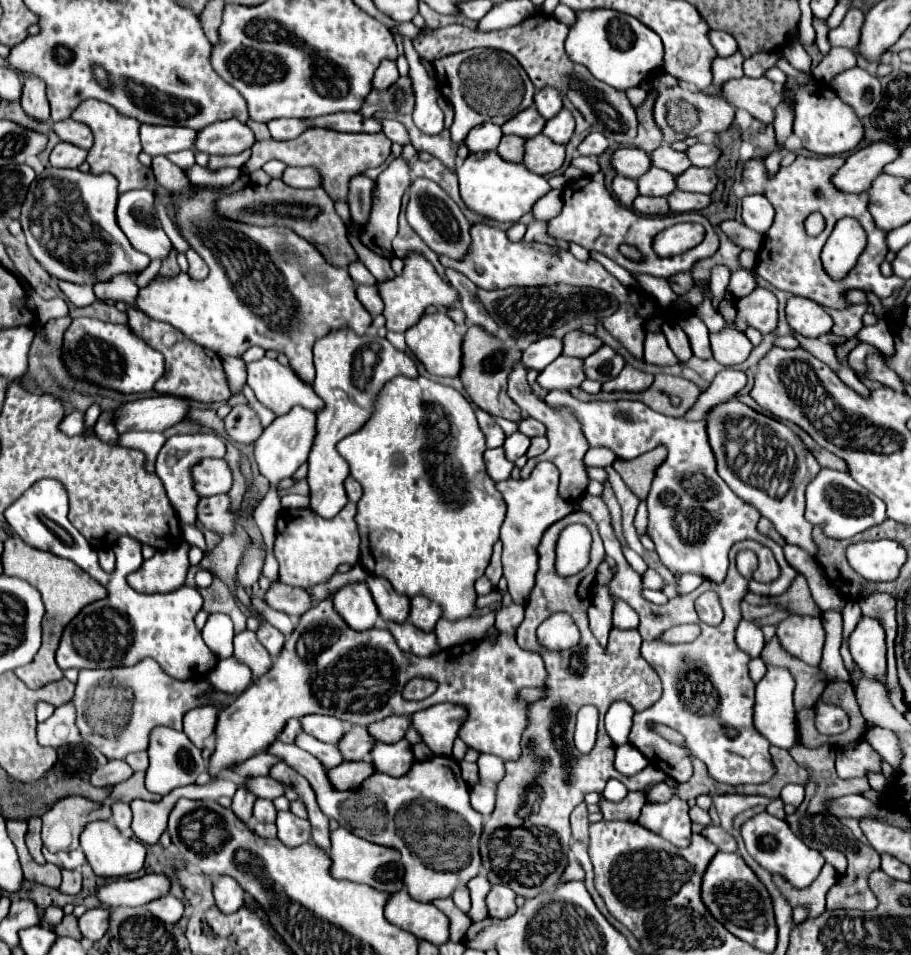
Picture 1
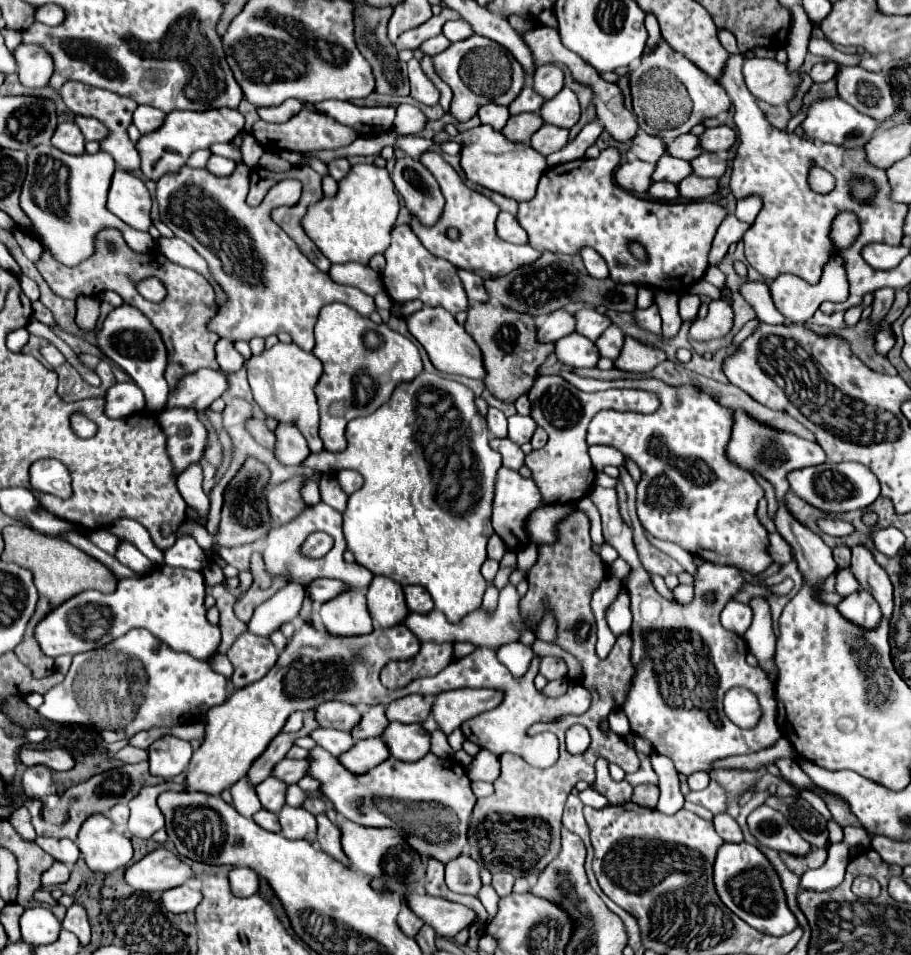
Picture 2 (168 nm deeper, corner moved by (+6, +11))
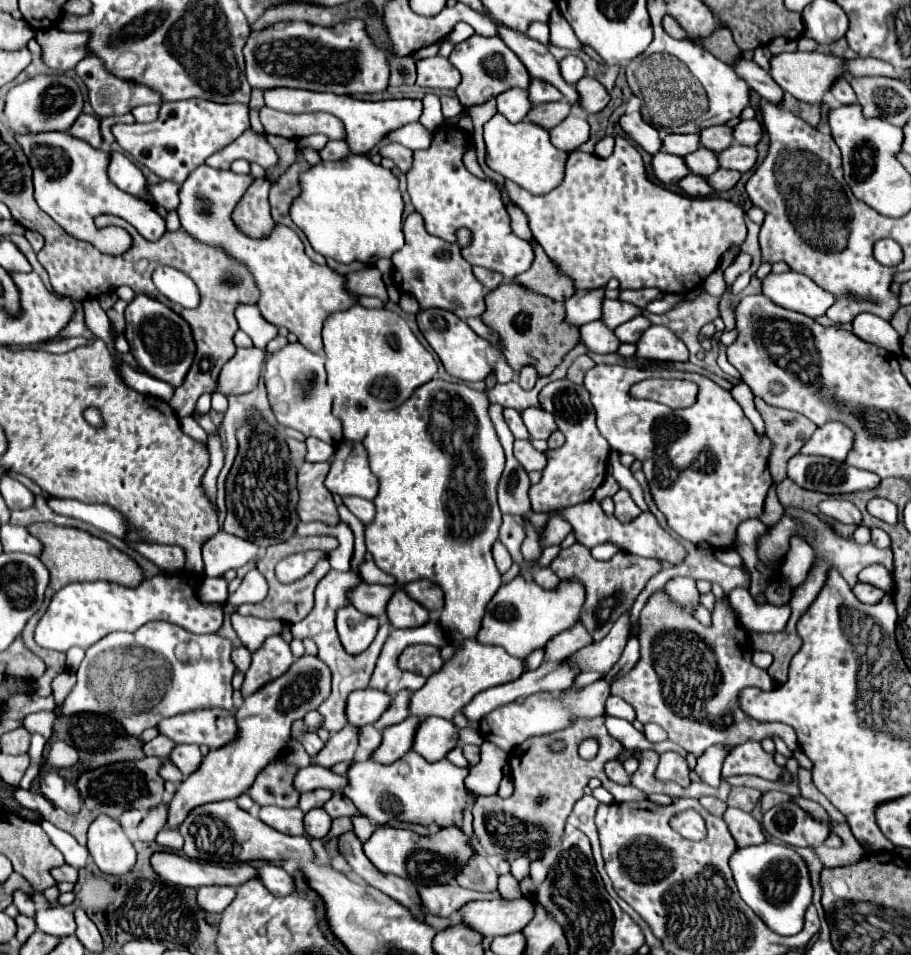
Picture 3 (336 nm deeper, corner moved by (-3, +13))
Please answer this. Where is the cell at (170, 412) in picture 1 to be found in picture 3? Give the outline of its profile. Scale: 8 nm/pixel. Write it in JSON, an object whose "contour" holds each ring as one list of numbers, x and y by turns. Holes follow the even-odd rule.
{"contour":[[258,347,238,349,236,355,224,365,216,391,224,395,240,395,256,389,266,355,268,353]]}

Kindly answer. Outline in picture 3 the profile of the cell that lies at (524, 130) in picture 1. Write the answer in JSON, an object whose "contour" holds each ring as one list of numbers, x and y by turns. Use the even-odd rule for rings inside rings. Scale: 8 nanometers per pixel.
{"contour":[[532,79,532,81,530,81,528,91,530,91,530,101,532,101,534,105,564,99,564,97,562,97,562,93,560,93,560,91,556,91,556,87,554,87,554,85,550,85,550,83,542,81,542,79]]}

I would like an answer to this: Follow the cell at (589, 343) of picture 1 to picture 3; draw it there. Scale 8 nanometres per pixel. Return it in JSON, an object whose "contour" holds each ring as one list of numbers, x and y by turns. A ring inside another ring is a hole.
{"contour":[[606,299,604,303,604,315,602,315,602,321,610,327,610,329,616,329,618,325,634,319,642,315,642,309,640,307,634,307,632,303,624,303,624,301,612,301,612,299]]}

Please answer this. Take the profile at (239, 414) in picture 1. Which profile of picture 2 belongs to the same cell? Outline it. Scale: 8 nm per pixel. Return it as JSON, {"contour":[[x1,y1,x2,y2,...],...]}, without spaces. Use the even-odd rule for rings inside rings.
{"contour":[[249,417,249,419,245,421,245,429,251,433,251,437,253,437,259,445,263,445,263,447,273,447,275,437,273,437,273,433,267,429,267,425,265,425,261,419]]}

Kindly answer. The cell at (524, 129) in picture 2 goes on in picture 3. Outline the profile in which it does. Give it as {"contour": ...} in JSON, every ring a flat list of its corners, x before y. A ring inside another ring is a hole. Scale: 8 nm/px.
{"contour":[[568,101,542,103,542,105,534,105,526,119,532,121,532,123,540,123,546,129,552,129,552,127,556,127,558,123,562,123,568,117,570,109,572,109,572,105]]}

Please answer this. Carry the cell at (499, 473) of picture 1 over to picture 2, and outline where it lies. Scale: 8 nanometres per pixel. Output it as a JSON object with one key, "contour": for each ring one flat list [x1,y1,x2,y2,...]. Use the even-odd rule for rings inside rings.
{"contour":[[491,439,489,445,491,445,495,451,501,453,505,467,509,467,509,469,519,469,519,467,523,465,525,455,523,455,523,451,521,451,513,441,509,441,509,439]]}

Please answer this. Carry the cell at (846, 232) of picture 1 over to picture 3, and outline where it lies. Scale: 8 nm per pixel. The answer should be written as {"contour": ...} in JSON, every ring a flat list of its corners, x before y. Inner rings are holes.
{"contour":[[770,273,762,279,762,293,774,303,804,313,812,319,826,315,826,311,834,305,836,297,820,289,812,279,802,273]]}

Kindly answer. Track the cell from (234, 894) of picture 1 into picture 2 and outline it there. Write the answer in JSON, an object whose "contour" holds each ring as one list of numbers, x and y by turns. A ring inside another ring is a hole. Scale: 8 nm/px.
{"contour":[[235,867,235,869,229,871,229,885,231,885,231,893,233,895,249,897,249,895,257,893,259,879,257,879,257,875,253,875,251,869]]}

